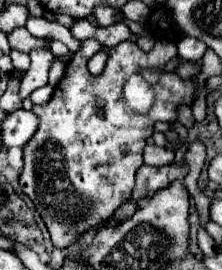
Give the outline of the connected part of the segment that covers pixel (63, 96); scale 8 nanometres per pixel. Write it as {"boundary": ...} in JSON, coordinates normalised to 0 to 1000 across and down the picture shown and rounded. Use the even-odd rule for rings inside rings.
{"boundary":[[[423,144],[369,152],[369,181],[324,204],[288,285],[243,322],[234,367],[207,389],[144,396],[144,419],[180,441],[180,463],[171,463],[153,507],[108,544],[108,626],[90,648],[90,693],[153,744],[162,781],[180,789],[189,819],[207,826],[234,900],[261,922],[306,922],[324,900],[351,893],[351,878],[369,863],[459,841],[514,796],[514,781],[586,737],[595,700],[604,700],[613,626],[631,626],[631,611],[640,611],[640,552],[658,537],[658,515],[694,493],[694,456],[703,448],[793,456],[802,404],[820,389],[865,389],[865,374],[883,359],[883,307],[865,293],[820,300],[793,270],[730,270],[721,300],[694,315],[703,374],[694,374],[676,419],[622,426],[622,419],[586,411],[550,367],[550,322],[559,322],[568,293],[586,278],[622,270],[631,256],[739,248],[766,219],[793,211],[793,159],[703,152],[694,181],[658,196],[613,159],[550,152],[541,167],[486,181],[486,226],[477,226],[468,263],[450,278],[414,278],[396,263],[387,233],[423,196],[441,196],[459,181],[468,174]]]}

